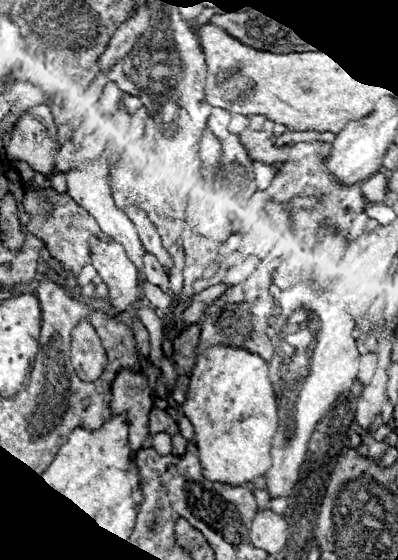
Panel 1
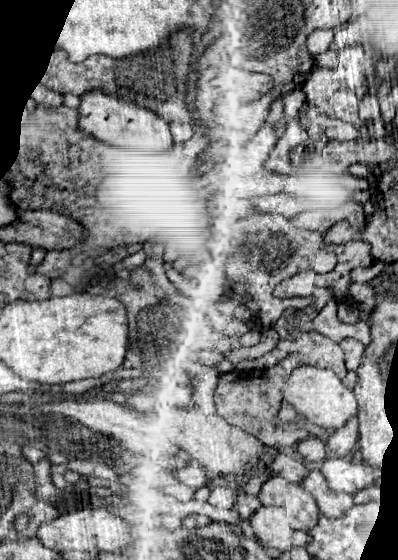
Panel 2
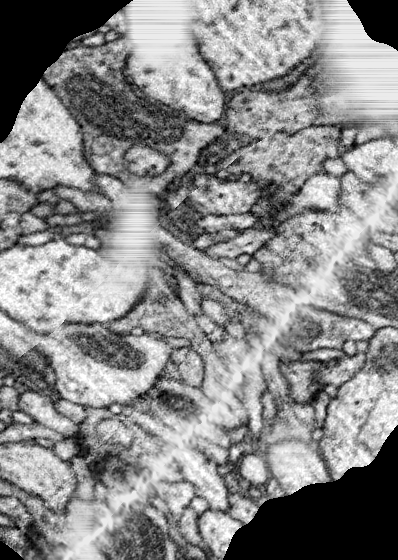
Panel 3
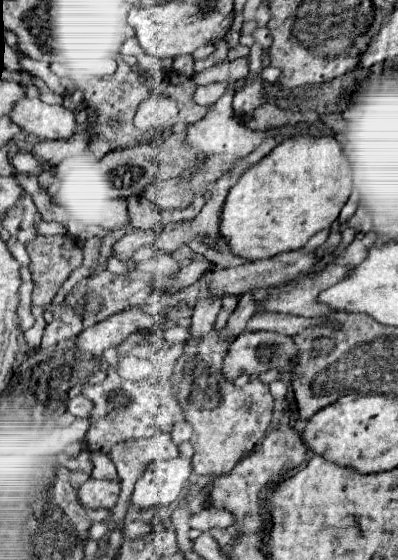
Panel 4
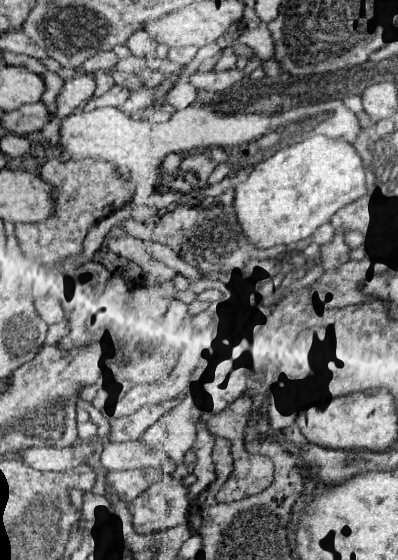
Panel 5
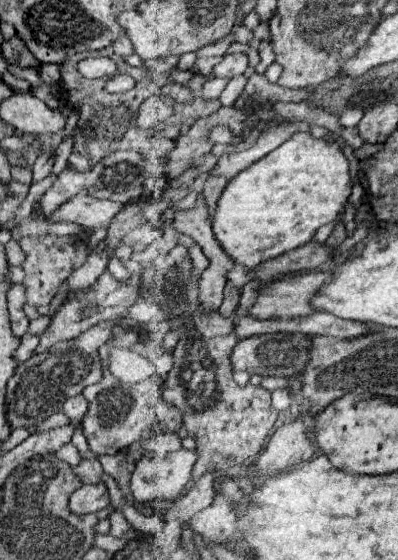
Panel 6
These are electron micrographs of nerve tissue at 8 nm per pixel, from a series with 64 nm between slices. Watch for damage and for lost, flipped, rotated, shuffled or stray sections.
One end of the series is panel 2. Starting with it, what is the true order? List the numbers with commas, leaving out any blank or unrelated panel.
2, 5, 1, 3, 4, 6

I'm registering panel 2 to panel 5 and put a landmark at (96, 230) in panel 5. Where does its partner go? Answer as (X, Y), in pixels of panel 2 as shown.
(269, 364)

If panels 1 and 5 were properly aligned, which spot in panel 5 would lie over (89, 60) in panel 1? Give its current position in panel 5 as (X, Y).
(65, 477)

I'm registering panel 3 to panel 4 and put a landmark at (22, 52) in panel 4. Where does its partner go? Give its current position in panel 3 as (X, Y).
(181, 553)

